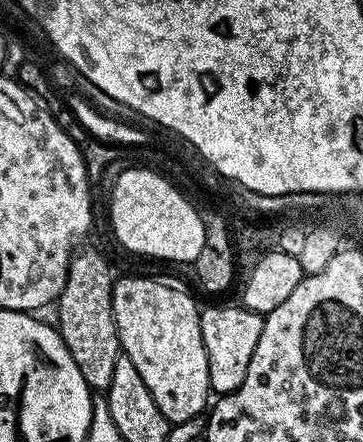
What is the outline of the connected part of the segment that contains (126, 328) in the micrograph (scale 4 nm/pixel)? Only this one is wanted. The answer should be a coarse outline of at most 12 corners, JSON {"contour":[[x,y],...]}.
{"contour":[[155,278],[111,291],[122,353],[161,416],[208,409],[200,307]]}

